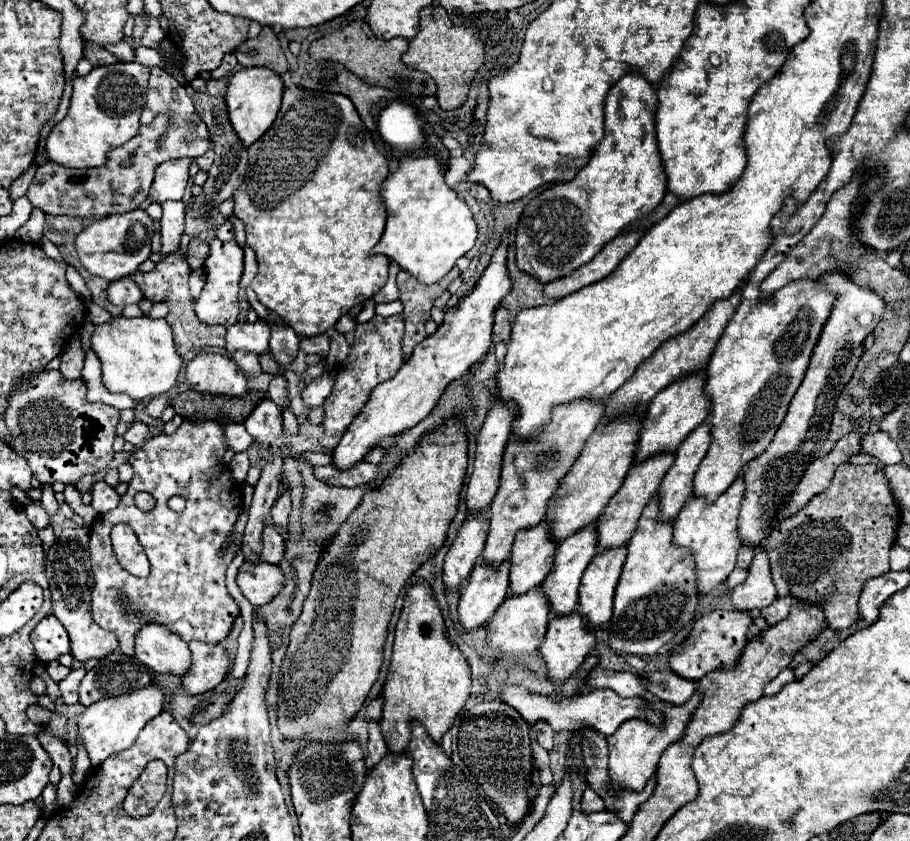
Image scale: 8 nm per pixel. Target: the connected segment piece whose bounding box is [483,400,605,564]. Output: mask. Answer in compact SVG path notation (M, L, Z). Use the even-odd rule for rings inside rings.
M575 400L571 404L557 404L551 410L551 424L539 440L509 440L503 456L501 484L491 502L491 526L485 542L483 558L499 564L511 554L511 544L521 528L531 528L545 518L549 498L557 492L563 476L579 458L585 440L593 434L603 418L605 400Z

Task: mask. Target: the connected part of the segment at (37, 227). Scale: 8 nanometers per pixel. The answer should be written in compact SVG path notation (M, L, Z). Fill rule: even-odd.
M33 208L29 220L15 232L15 236L23 242L39 242L43 238L43 224L45 224L45 212Z

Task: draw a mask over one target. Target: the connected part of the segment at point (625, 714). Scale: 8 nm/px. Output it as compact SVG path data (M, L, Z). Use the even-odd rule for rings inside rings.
M503 684L503 688L499 690L499 700L507 702L509 706L513 706L527 722L537 722L537 720L545 720L549 722L549 726L553 728L553 732L575 732L583 726L595 728L597 732L611 736L623 722L625 718L647 718L649 722L661 726L661 716L653 710L643 708L645 700L641 698L621 698L619 694L615 694L613 690L593 690L589 694L581 694L581 696L569 696L569 698L561 698L561 700L553 700L549 696L543 694L535 694L529 692L523 686L513 686L513 684Z

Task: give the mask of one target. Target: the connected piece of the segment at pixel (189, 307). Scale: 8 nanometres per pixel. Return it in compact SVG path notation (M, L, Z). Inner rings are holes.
M181 250L171 252L167 258L163 258L155 270L151 272L135 272L131 278L139 284L143 296L157 304L157 302L165 302L169 306L169 314L165 316L167 324L173 330L173 340L175 340L175 348L179 356L185 356L191 350L203 350L203 348L225 348L225 328L223 326L205 326L199 322L199 318L193 312L193 300L191 300L191 292L187 286L187 278L189 278L189 264L185 260L185 256L181 254Z

